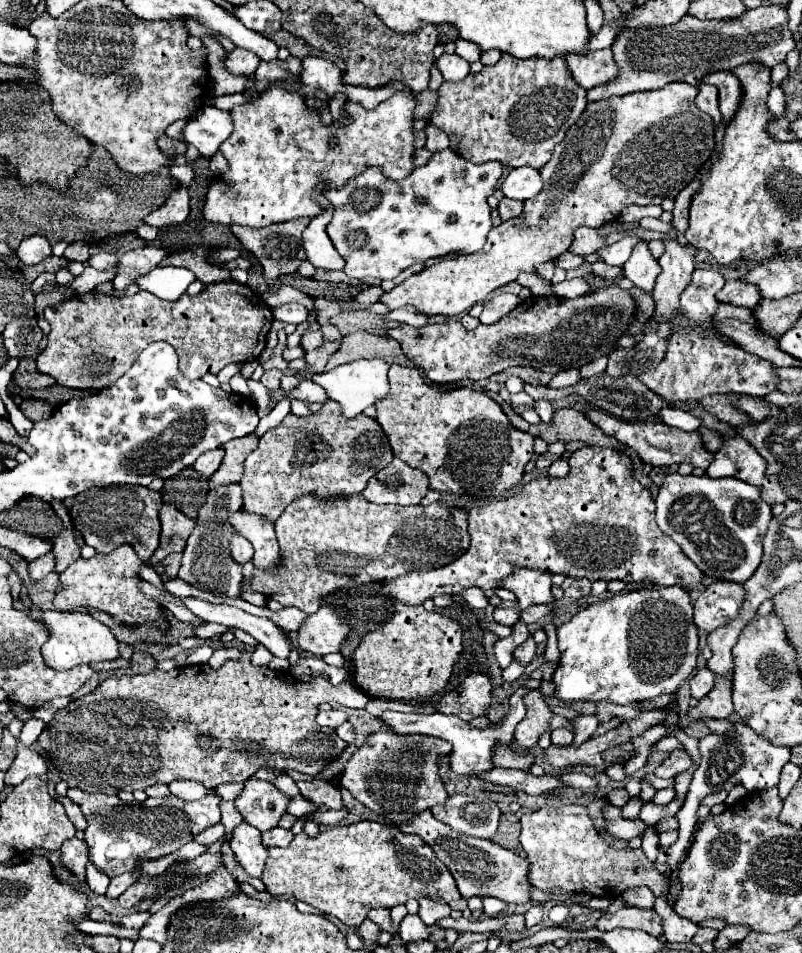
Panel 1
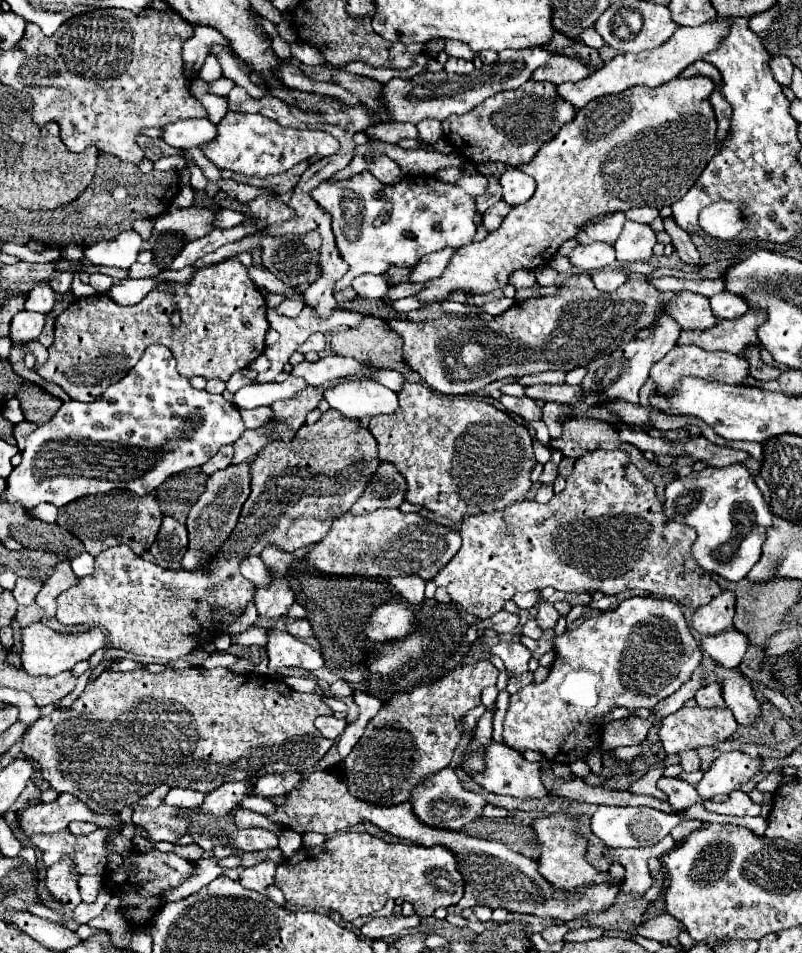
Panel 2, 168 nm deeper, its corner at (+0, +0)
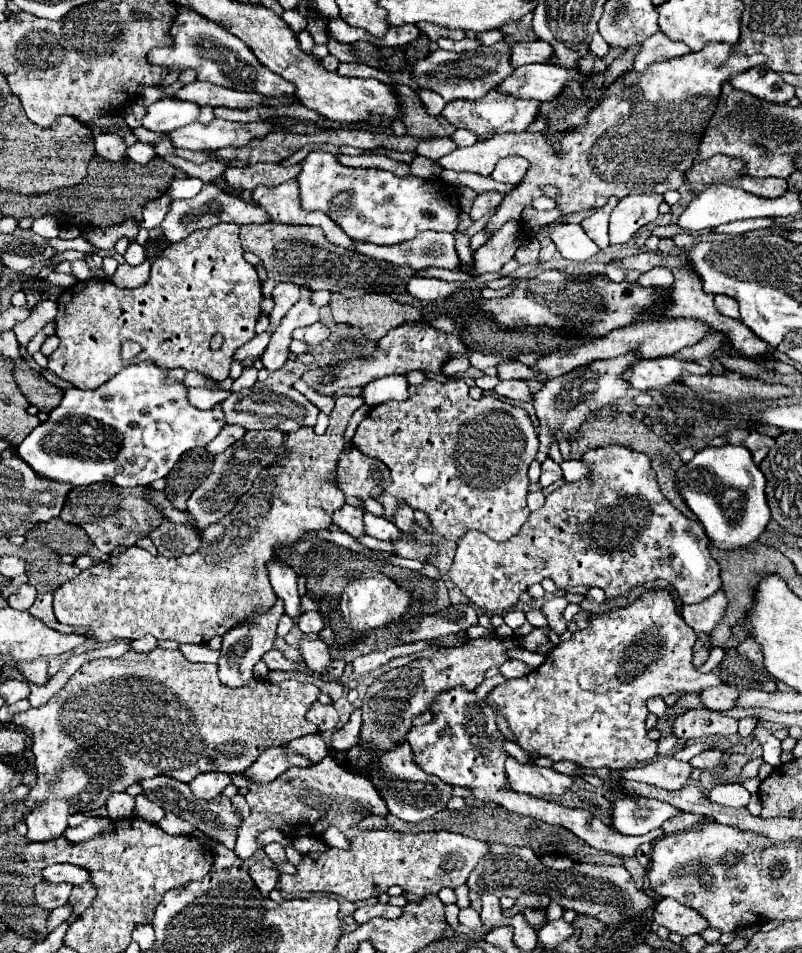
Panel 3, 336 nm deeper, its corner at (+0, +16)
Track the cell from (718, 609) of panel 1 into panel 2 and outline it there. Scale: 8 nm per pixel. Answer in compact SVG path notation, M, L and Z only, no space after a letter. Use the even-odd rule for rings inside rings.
M723 590L709 604L695 610L691 626L701 634L719 634L727 632L733 626L735 616L735 596L729 590Z

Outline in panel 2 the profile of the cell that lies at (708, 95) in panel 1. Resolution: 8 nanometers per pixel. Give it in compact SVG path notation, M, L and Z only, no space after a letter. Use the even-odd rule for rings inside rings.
M715 88L713 94L709 96L709 102L713 106L713 112L717 116L717 140L723 140L729 132L729 124L731 124L731 106L729 102L721 96L721 92Z

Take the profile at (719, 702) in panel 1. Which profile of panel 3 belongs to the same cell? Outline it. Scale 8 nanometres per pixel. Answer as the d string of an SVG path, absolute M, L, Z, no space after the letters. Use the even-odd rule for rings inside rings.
M707 708L687 710L673 724L673 734L679 740L707 738L707 736L729 736L737 732L737 720L711 712Z

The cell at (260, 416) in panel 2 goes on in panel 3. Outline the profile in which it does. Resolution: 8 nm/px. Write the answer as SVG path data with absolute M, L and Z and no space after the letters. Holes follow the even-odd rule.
M255 384L253 388L245 388L237 394L231 394L225 402L221 402L221 410L225 414L227 424L239 424L245 430L271 430L277 428L281 432L297 432L299 428L313 428L317 422L319 410L293 386L285 384Z

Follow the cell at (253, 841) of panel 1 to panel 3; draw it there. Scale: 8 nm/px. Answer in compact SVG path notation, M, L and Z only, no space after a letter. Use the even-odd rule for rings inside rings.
M255 862L253 866L251 866L251 878L253 878L253 882L255 882L255 886L261 890L261 896L265 896L265 898L269 898L269 894L271 894L271 890L277 886L277 880L279 880L279 872L281 874L295 874L295 868L287 862L287 864L279 864L279 866L273 866L273 868L269 868L269 866L263 866L261 862Z

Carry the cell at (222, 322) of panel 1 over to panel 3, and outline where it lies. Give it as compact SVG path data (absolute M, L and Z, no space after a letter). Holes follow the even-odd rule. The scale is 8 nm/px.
M217 224L209 230L199 230L181 242L169 244L151 266L151 278L141 288L117 288L107 278L89 278L61 292L59 314L55 318L59 348L49 356L49 370L59 378L71 382L81 390L95 390L105 384L127 364L141 364L151 360L159 368L195 370L213 380L225 380L229 376L231 356L237 348L247 344L255 336L255 322L261 304L261 282L257 270L243 258L239 242L239 224ZM213 334L223 334L225 342L217 352L211 352L209 342ZM125 340L141 344L141 354L131 360L121 360L119 350Z

